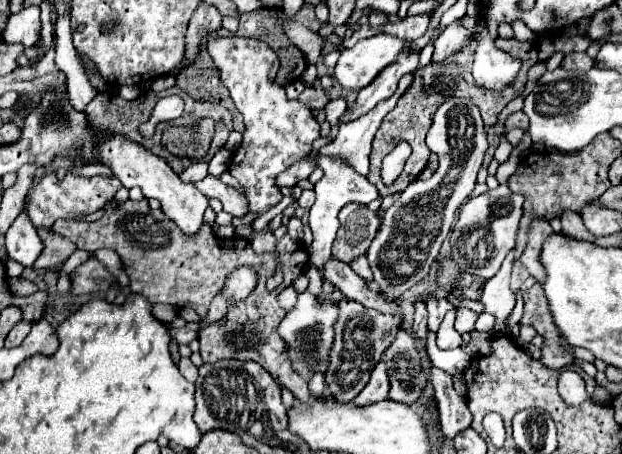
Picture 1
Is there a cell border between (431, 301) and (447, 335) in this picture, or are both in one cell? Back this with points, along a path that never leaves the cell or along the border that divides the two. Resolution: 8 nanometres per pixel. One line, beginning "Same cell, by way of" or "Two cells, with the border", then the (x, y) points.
Two cells, with the border (436, 333), (439, 331), (439, 326), (445, 314), (454, 307)

